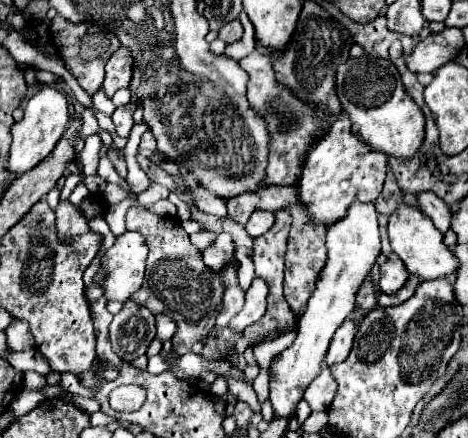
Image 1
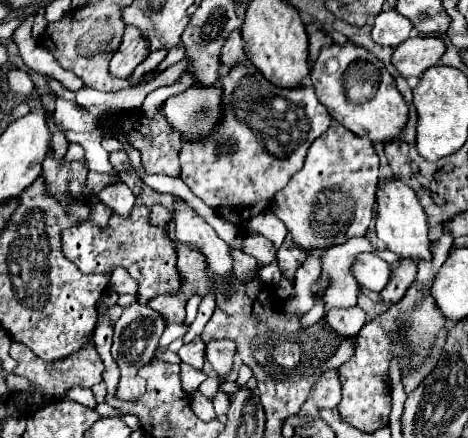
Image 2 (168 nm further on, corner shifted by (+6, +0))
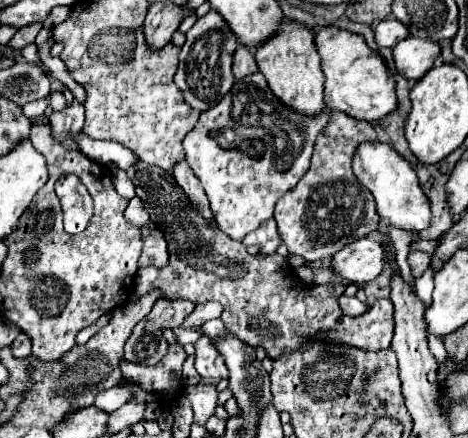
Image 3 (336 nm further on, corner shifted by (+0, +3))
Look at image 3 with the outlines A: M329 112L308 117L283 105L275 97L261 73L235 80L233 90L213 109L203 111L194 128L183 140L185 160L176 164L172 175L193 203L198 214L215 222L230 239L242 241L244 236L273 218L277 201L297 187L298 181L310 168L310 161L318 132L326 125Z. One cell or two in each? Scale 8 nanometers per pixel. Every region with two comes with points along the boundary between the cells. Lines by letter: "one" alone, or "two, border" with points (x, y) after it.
A: two, border (186, 160), (207, 196), (214, 220)

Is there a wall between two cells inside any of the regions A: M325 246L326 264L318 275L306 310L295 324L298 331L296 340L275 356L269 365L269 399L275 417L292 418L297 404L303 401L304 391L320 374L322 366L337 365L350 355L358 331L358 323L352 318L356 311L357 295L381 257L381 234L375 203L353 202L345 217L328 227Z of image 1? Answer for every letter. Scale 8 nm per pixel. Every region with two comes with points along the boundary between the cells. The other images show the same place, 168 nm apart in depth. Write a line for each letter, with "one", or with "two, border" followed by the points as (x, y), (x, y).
A: two, border (351, 317), (348, 317), (333, 333), (324, 357), (324, 363)

